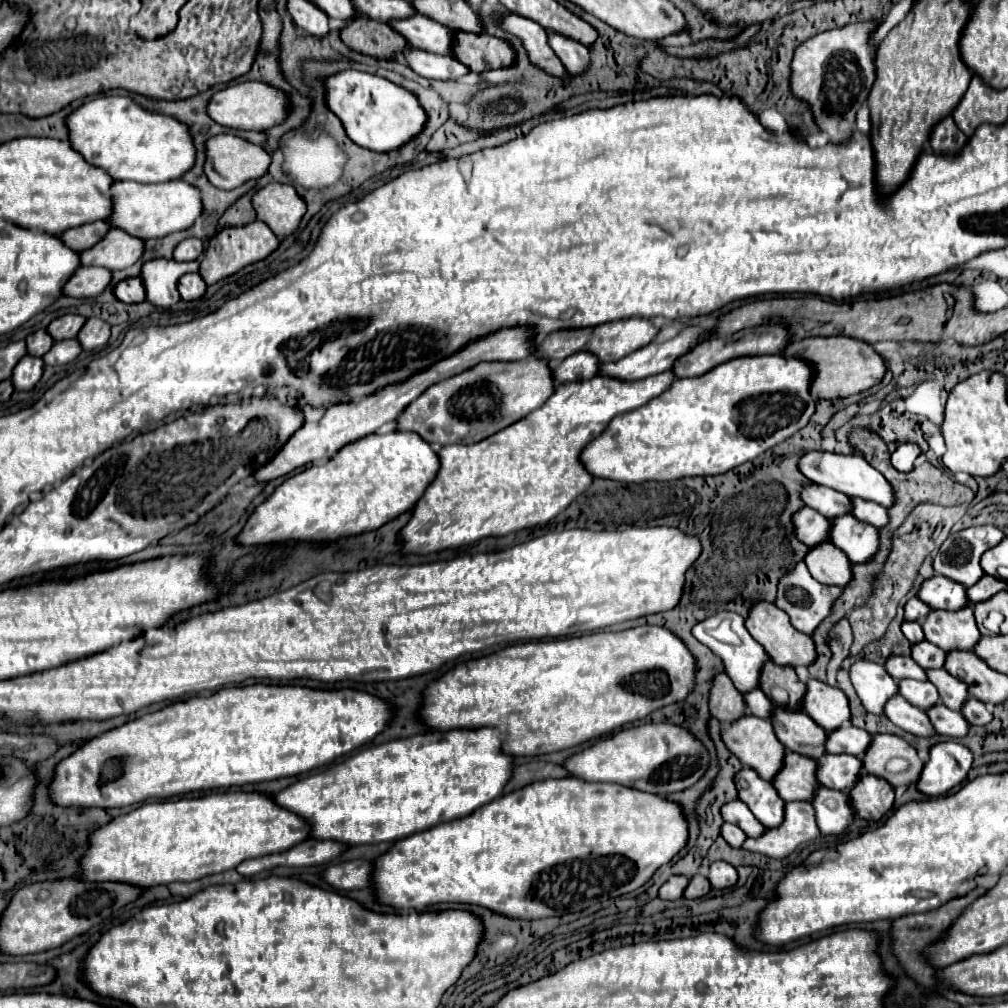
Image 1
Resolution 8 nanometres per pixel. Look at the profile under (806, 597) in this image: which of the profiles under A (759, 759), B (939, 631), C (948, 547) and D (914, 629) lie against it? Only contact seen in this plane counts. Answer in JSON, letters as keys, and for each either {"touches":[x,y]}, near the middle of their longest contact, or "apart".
{"A":"apart","B":"apart","C":"apart","D":"apart"}

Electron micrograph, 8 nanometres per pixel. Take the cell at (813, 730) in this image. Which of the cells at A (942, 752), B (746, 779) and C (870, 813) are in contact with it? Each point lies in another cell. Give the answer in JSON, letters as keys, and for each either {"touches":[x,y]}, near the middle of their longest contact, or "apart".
{"A":"apart","B":"apart","C":"apart"}

